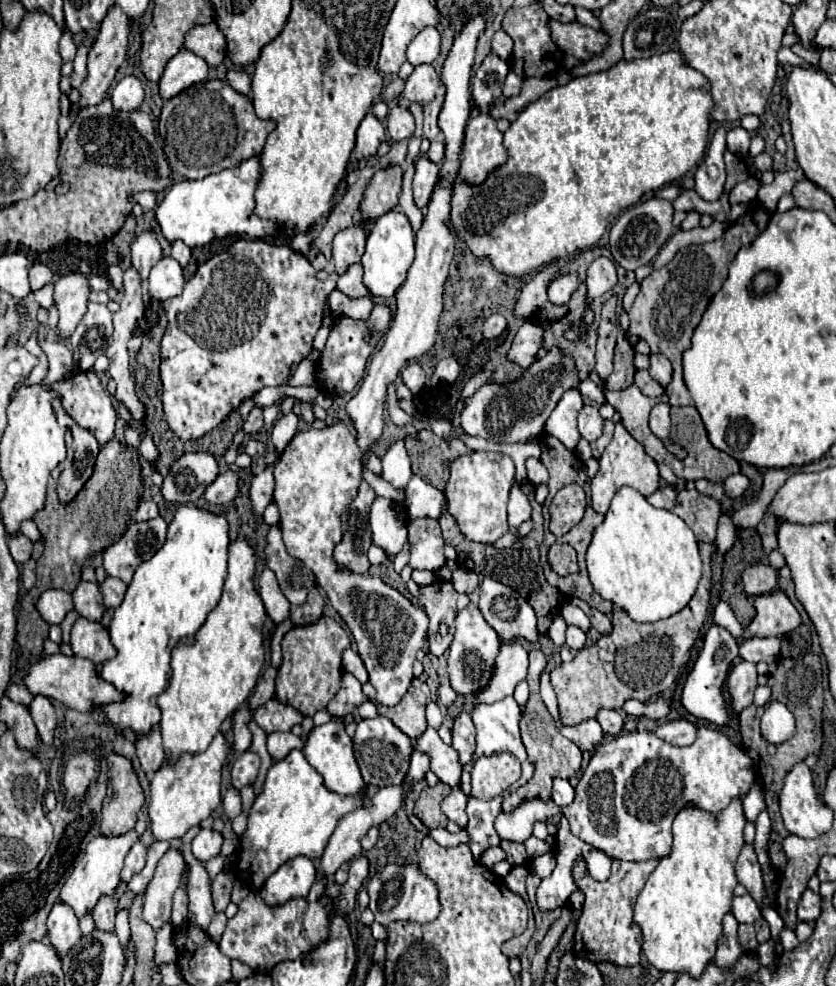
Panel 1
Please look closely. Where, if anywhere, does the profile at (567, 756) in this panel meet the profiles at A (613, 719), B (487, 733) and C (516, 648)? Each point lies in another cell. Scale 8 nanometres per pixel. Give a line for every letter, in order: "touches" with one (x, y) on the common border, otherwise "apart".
A: apart
B: touches (519, 730)
C: touches (528, 665)

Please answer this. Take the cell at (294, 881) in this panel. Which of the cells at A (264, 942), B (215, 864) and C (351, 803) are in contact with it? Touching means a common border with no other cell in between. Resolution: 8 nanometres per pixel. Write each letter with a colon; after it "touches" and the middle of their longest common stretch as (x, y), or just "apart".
A: touches (277, 906)
B: apart
C: touches (282, 864)

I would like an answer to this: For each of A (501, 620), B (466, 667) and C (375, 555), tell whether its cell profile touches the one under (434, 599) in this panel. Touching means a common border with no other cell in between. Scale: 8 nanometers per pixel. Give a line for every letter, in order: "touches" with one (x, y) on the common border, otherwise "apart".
A: apart
B: touches (454, 631)
C: apart

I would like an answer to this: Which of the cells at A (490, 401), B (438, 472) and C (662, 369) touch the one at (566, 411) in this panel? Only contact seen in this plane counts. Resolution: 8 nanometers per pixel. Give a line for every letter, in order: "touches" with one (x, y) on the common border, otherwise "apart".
A: touches (555, 406)
B: apart
C: apart

